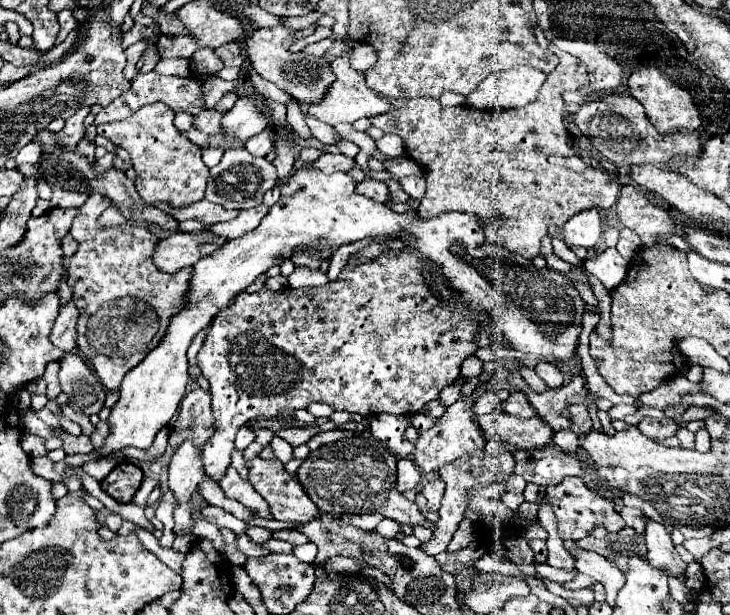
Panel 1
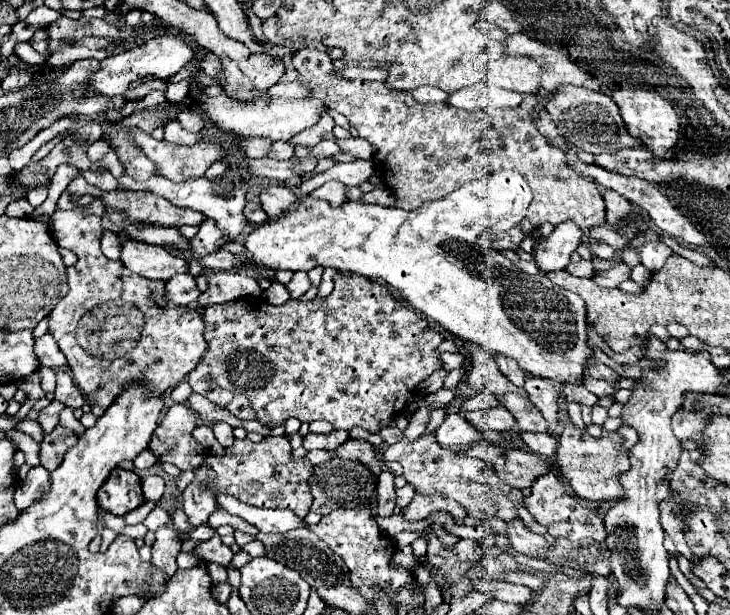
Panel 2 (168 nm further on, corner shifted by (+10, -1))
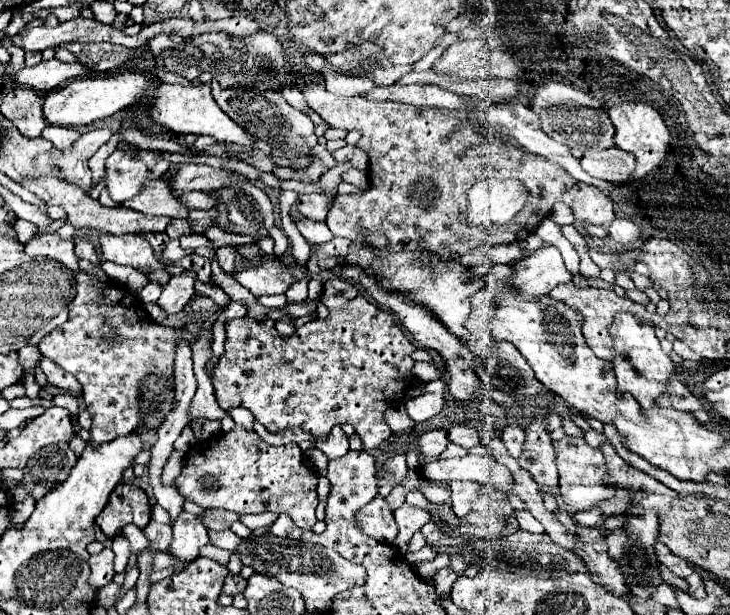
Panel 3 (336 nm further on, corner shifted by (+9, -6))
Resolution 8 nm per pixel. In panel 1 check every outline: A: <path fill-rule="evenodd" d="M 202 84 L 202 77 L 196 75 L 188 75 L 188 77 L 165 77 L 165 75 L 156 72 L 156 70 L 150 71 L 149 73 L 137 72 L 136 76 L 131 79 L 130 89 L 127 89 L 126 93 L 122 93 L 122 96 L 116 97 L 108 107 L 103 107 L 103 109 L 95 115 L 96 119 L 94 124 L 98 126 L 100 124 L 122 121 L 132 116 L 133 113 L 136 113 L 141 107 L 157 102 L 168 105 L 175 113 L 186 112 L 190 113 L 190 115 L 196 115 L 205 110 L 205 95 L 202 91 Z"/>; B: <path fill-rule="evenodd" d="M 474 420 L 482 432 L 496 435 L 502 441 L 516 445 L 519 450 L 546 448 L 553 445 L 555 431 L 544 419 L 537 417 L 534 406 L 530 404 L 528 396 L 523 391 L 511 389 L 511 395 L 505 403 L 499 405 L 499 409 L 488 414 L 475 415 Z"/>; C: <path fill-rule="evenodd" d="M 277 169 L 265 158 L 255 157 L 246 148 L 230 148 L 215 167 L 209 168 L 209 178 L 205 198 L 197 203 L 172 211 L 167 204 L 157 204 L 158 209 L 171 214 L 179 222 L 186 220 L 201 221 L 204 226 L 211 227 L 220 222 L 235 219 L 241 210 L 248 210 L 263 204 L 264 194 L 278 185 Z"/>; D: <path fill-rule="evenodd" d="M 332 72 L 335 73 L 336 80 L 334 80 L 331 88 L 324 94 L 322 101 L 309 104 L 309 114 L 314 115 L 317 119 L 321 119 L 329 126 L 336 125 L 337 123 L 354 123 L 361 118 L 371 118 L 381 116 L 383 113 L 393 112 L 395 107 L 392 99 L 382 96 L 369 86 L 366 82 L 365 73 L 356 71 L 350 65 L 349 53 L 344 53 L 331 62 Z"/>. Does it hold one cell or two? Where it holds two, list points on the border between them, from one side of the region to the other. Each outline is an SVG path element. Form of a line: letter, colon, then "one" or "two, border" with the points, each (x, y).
A: one
B: two, border (498, 409), (526, 419), (534, 415), (536, 416)
C: two, border (205, 198), (211, 202), (221, 204), (226, 209), (238, 208), (240, 210)
D: one

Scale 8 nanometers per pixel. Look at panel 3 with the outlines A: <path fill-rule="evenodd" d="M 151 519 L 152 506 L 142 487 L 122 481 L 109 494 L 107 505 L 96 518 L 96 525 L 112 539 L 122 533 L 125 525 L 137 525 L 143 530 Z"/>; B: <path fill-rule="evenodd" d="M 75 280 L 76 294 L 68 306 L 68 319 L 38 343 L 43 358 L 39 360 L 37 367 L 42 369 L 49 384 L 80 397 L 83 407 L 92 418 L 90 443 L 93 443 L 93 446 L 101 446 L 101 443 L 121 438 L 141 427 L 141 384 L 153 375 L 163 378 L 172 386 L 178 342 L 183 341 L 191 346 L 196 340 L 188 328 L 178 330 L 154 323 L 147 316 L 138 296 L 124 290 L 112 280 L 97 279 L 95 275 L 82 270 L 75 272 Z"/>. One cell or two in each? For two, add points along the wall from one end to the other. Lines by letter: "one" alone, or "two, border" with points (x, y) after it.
A: one
B: two, border (43, 357), (50, 358), (73, 376), (81, 387), (80, 396)

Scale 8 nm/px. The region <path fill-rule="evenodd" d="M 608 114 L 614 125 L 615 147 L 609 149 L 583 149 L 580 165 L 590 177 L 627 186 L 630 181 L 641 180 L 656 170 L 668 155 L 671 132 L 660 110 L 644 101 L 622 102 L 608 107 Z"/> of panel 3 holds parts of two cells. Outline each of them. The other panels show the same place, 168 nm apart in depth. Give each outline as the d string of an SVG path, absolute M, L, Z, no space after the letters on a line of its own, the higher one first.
M644 101L622 102L616 104L615 107L610 106L608 114L614 125L615 147L633 154L637 160L630 181L641 180L645 175L656 170L668 155L671 132L666 125L665 118L660 110Z
M617 147L609 149L583 149L580 165L590 177L627 186L637 164L633 154Z

